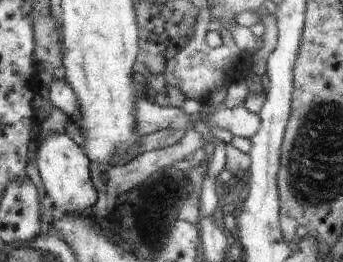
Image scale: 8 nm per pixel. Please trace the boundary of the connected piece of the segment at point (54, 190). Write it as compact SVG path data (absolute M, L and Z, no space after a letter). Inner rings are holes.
M51 134L47 140L37 141L37 168L54 212L53 219L65 214L87 214L97 202L97 191L92 183L89 159L84 150L67 135Z

